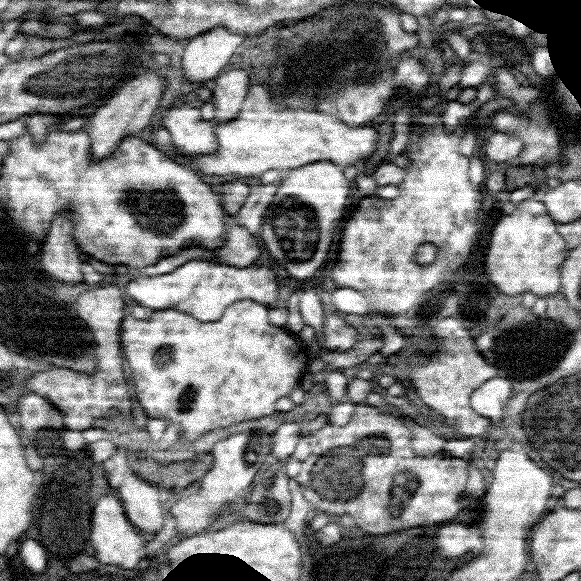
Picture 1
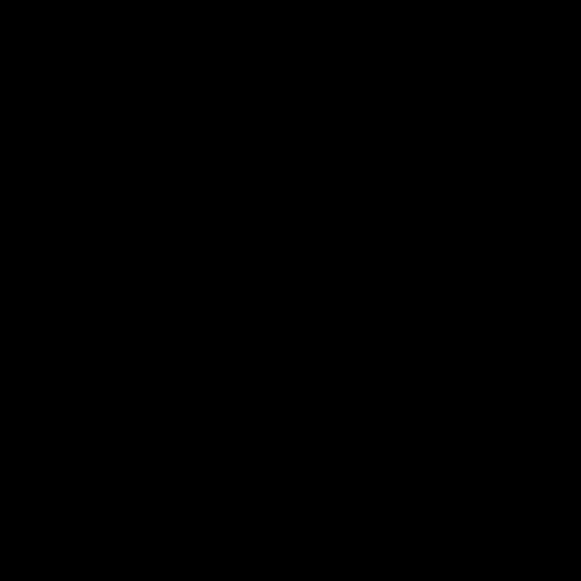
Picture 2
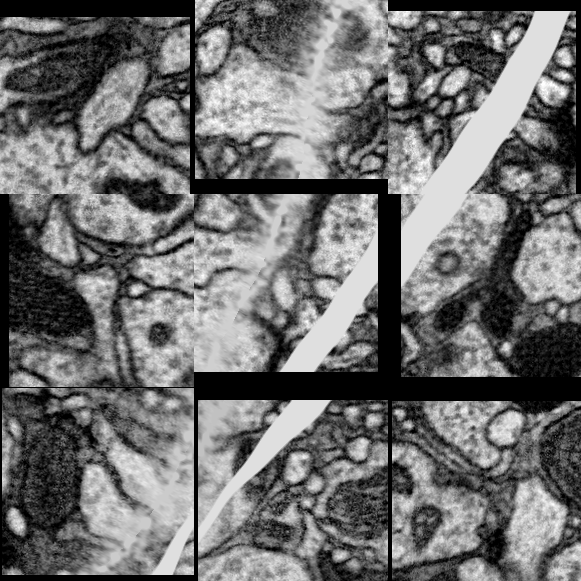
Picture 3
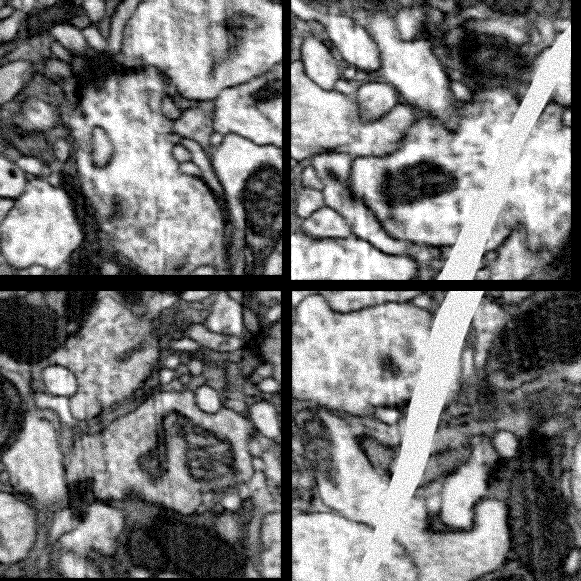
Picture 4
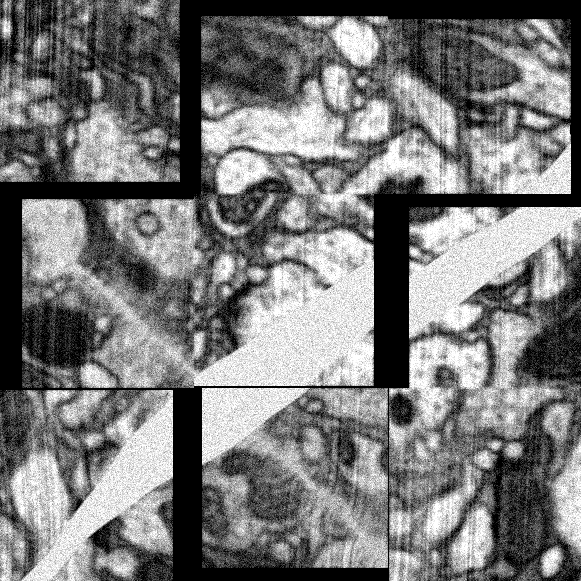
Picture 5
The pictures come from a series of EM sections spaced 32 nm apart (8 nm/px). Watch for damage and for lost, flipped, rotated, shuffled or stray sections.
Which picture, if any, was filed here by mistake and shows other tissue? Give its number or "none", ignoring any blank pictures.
none

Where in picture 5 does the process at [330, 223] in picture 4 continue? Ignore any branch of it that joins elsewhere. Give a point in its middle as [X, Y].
[294, 216]

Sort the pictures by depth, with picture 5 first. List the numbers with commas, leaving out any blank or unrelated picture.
5, 1, 3, 4

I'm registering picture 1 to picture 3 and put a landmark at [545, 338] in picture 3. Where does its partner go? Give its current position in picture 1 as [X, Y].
[523, 329]

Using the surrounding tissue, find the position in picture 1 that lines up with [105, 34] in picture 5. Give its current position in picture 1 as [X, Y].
[443, 67]

